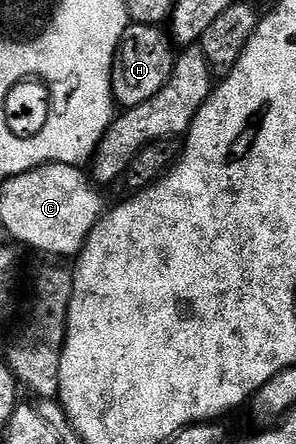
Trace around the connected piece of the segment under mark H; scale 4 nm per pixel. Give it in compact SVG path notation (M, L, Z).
M133 22L123 32L117 54L113 58L111 84L114 103L118 107L128 108L143 104L143 100L151 100L155 92L169 83L174 61L174 43L161 26L144 26L141 22Z

